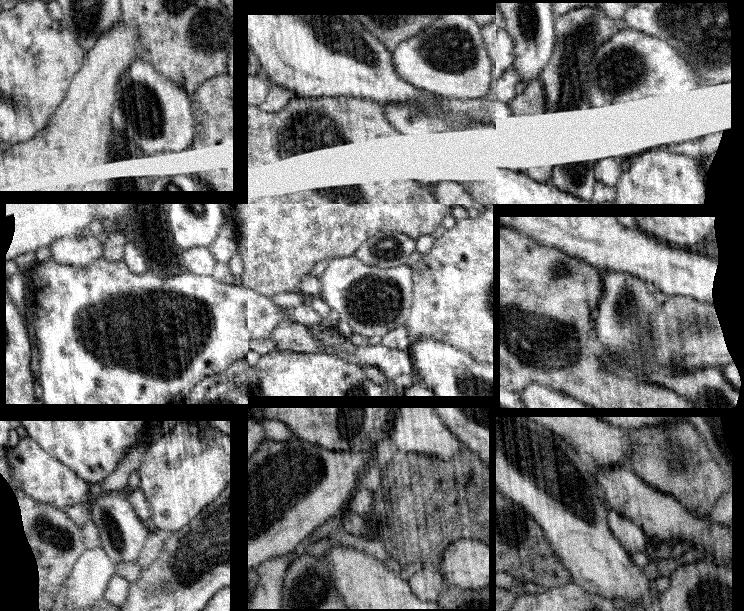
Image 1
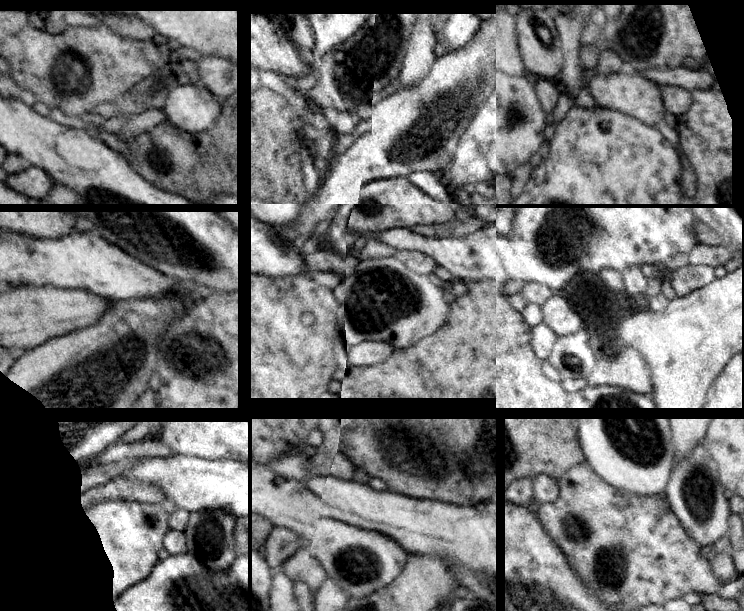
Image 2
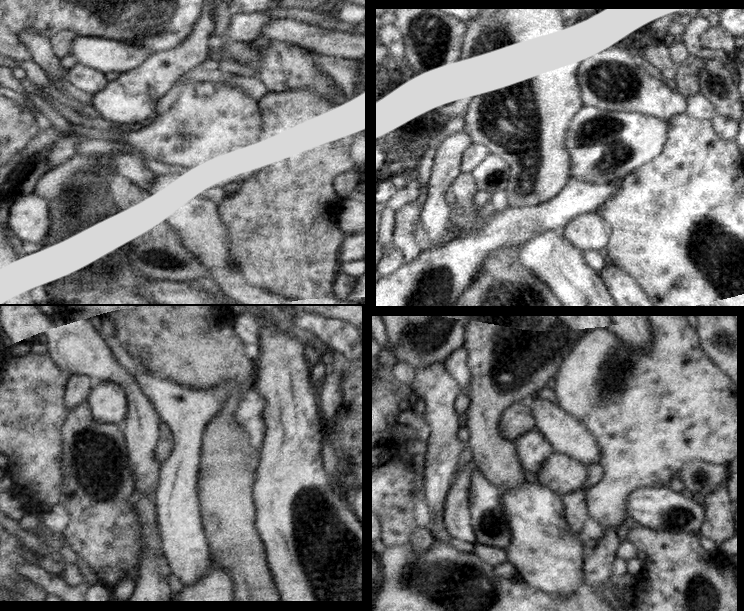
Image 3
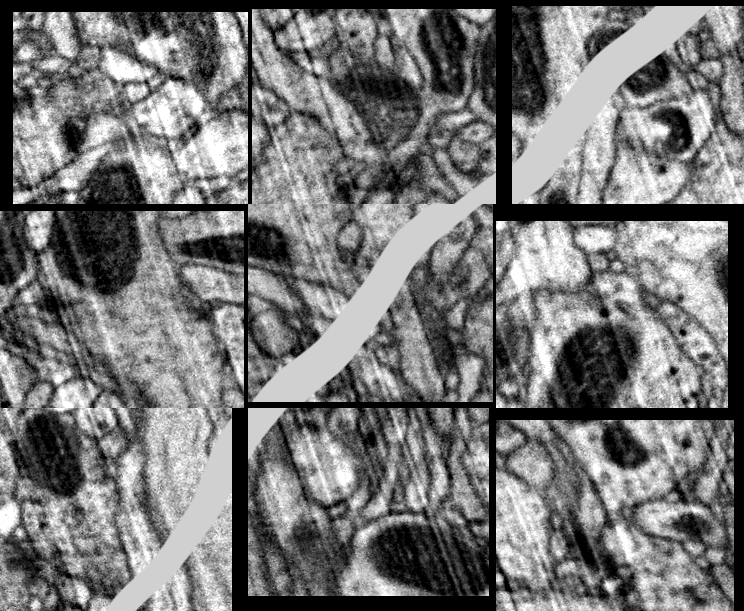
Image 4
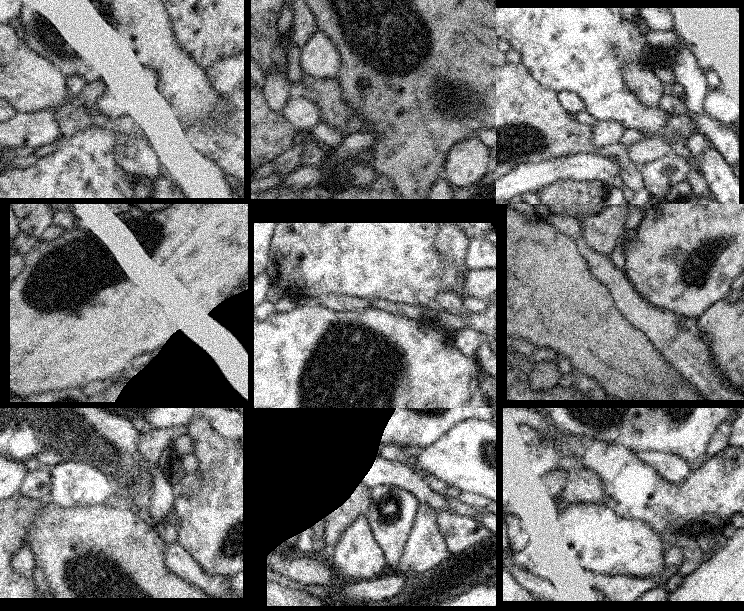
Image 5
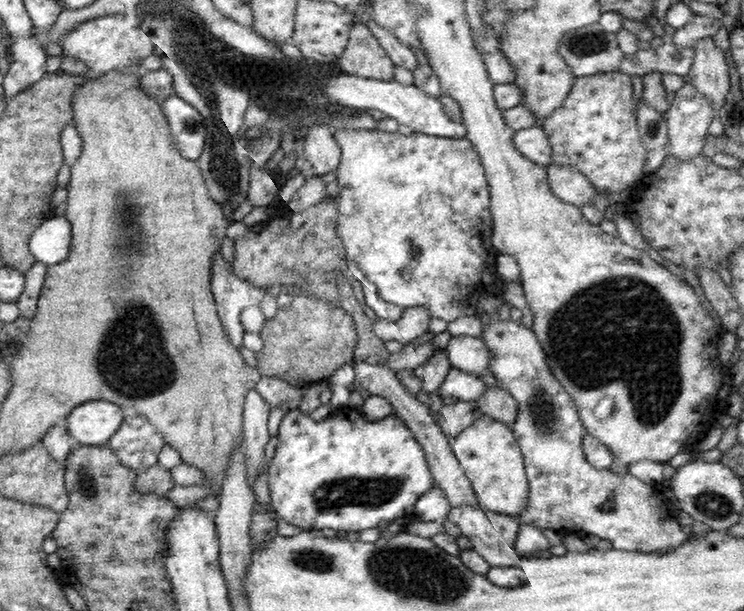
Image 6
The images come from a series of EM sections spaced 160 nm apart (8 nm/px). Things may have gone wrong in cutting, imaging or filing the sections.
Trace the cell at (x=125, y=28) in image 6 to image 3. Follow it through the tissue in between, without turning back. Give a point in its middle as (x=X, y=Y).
(x=106, y=56)

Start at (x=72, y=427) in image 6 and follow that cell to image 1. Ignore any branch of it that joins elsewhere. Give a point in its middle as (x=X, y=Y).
(x=467, y=563)

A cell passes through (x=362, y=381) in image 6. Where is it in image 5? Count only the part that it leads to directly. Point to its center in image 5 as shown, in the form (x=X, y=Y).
(x=530, y=178)

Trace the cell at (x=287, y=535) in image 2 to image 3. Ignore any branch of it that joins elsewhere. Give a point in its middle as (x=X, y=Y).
(x=533, y=449)

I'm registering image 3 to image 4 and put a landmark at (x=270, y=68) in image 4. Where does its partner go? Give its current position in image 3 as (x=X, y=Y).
(x=244, y=54)

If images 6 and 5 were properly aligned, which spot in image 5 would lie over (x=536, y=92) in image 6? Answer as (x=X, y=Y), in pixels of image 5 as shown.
(x=130, y=23)

